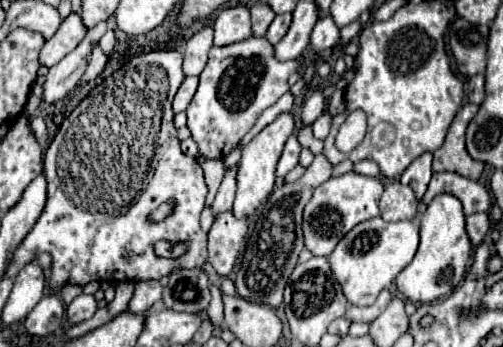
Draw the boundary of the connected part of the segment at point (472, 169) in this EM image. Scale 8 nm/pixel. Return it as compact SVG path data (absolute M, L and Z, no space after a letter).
M467 103L459 109L459 113L455 115L449 133L445 137L445 143L433 153L433 171L451 171L451 173L459 173L467 179L477 181L483 173L483 163L475 161L467 149L465 149L465 131L469 121L473 119L473 115L477 113L479 105Z

